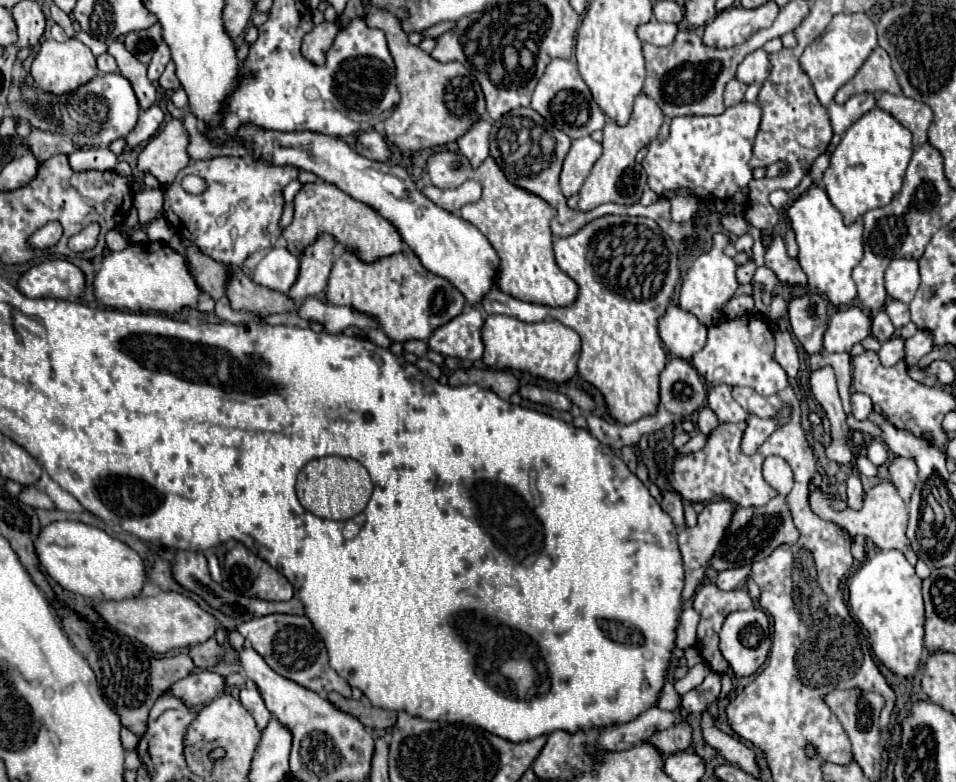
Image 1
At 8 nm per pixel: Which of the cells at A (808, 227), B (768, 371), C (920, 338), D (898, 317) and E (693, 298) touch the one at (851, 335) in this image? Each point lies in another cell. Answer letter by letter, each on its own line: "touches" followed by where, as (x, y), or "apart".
A: touches (844, 304)
B: apart
C: apart
D: apart
E: apart

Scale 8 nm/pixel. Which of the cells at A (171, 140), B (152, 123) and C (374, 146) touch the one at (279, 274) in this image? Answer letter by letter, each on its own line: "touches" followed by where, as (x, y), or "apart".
A: apart
B: apart
C: apart

